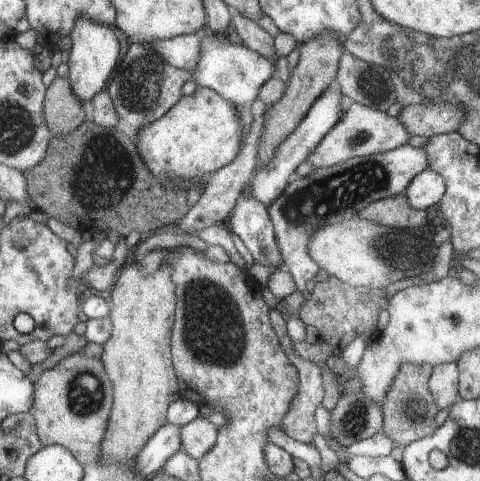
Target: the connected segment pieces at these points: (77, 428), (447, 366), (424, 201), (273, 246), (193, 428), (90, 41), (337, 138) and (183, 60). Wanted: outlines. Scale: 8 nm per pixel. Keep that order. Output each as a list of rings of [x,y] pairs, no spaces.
[[[72,353],[36,380],[35,405],[30,414],[37,424],[43,446],[60,445],[78,457],[80,463],[98,463],[102,457],[103,438],[110,424],[112,382],[101,360]]]
[[[444,363],[434,366],[430,378],[430,389],[437,400],[438,409],[450,408],[459,400],[459,367],[458,363]]]
[[[428,168],[423,170],[407,186],[406,195],[413,208],[424,210],[438,204],[446,190],[447,183],[443,176]]]
[[[248,183],[228,217],[227,227],[243,240],[254,261],[276,270],[282,268],[283,258],[267,207],[254,198]]]
[[[198,416],[181,428],[183,451],[198,462],[218,441],[219,428],[204,417]]]
[[[82,13],[79,20],[74,22],[75,29],[71,30],[72,46],[67,53],[69,66],[69,83],[76,98],[89,109],[91,100],[102,92],[106,80],[112,77],[120,58],[120,42],[114,34],[114,26],[97,23],[91,16]]]
[[[348,103],[343,117],[320,140],[318,146],[307,156],[313,169],[331,167],[354,157],[367,157],[394,150],[406,144],[410,132],[398,118],[386,115],[385,111],[376,110],[361,104]]]
[[[204,31],[171,39],[152,39],[151,45],[166,60],[179,69],[191,71],[197,67],[201,53],[201,36]]]

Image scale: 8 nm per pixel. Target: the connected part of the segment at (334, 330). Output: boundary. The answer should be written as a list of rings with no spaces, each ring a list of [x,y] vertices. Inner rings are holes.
[[[331,276],[328,280],[316,282],[309,287],[306,300],[299,309],[299,318],[306,326],[316,327],[320,339],[332,347],[332,355],[340,357],[343,355],[343,350],[356,337],[366,342],[368,334],[373,337],[378,332],[379,314],[387,308],[392,296],[399,290],[416,284],[418,284],[418,279],[412,277],[394,281],[386,288],[374,290],[374,288],[364,288],[364,286],[352,286],[342,282],[336,276]]]

